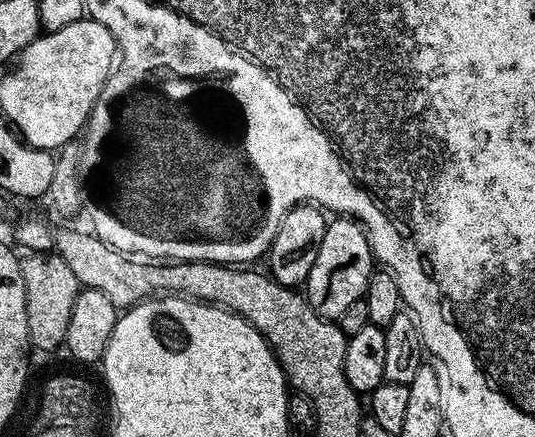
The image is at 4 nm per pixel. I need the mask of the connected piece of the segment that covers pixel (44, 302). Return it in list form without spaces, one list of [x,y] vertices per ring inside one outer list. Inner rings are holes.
[[[27,253],[21,259],[22,279],[24,280],[24,304],[28,316],[28,336],[31,347],[37,350],[54,350],[63,345],[68,332],[68,320],[72,317],[72,306],[76,304],[80,284],[76,272],[64,264],[61,254]]]

